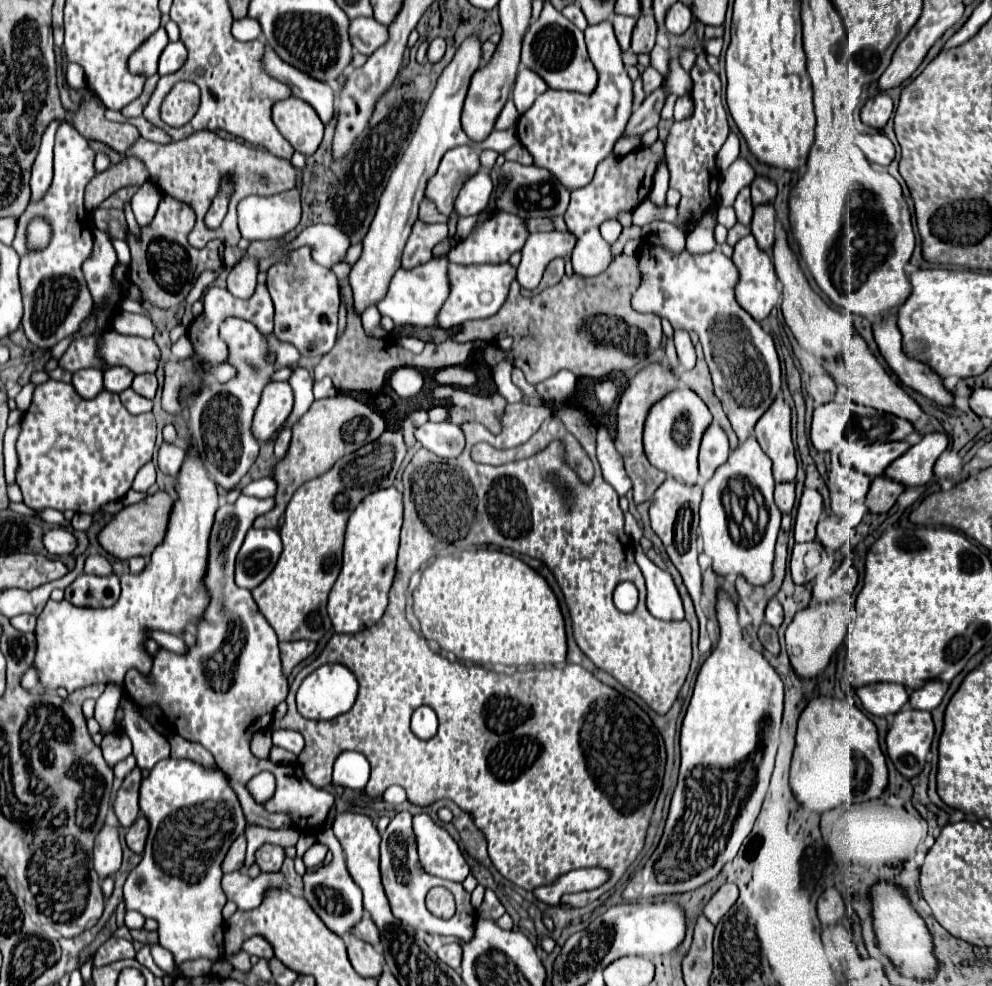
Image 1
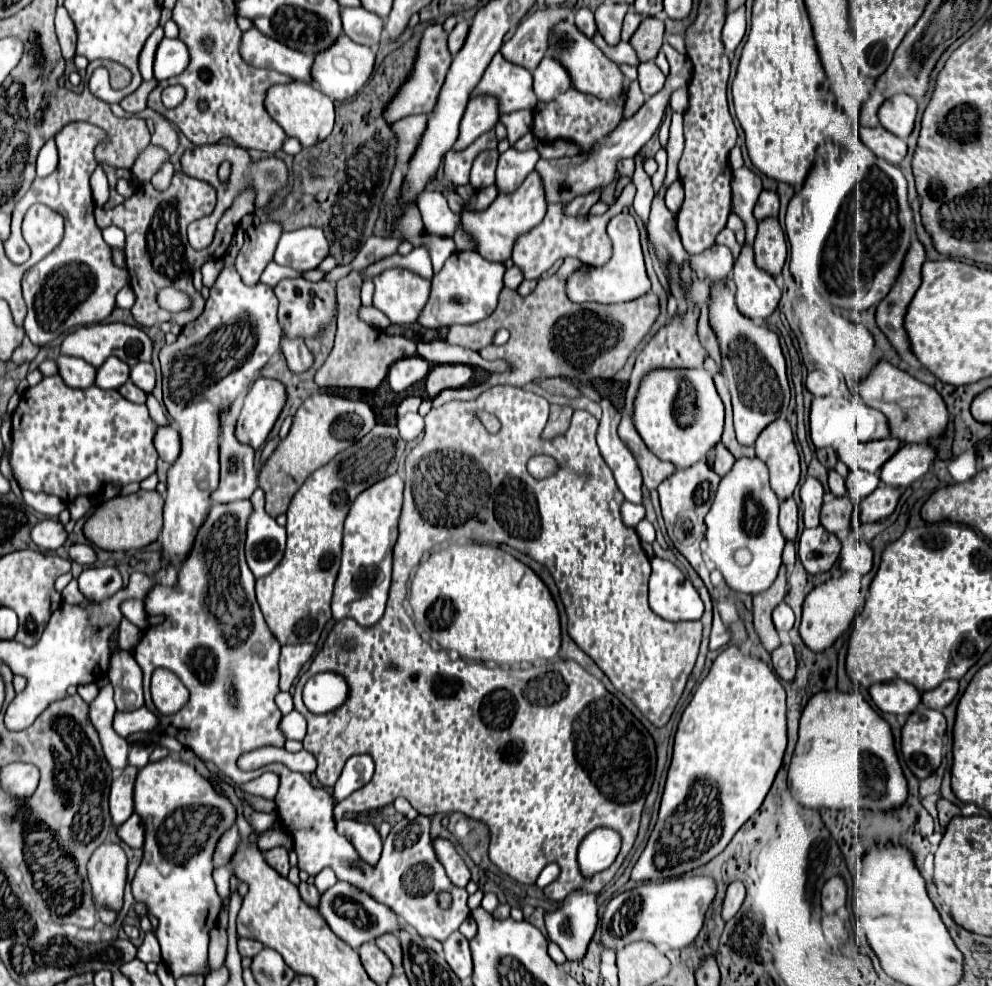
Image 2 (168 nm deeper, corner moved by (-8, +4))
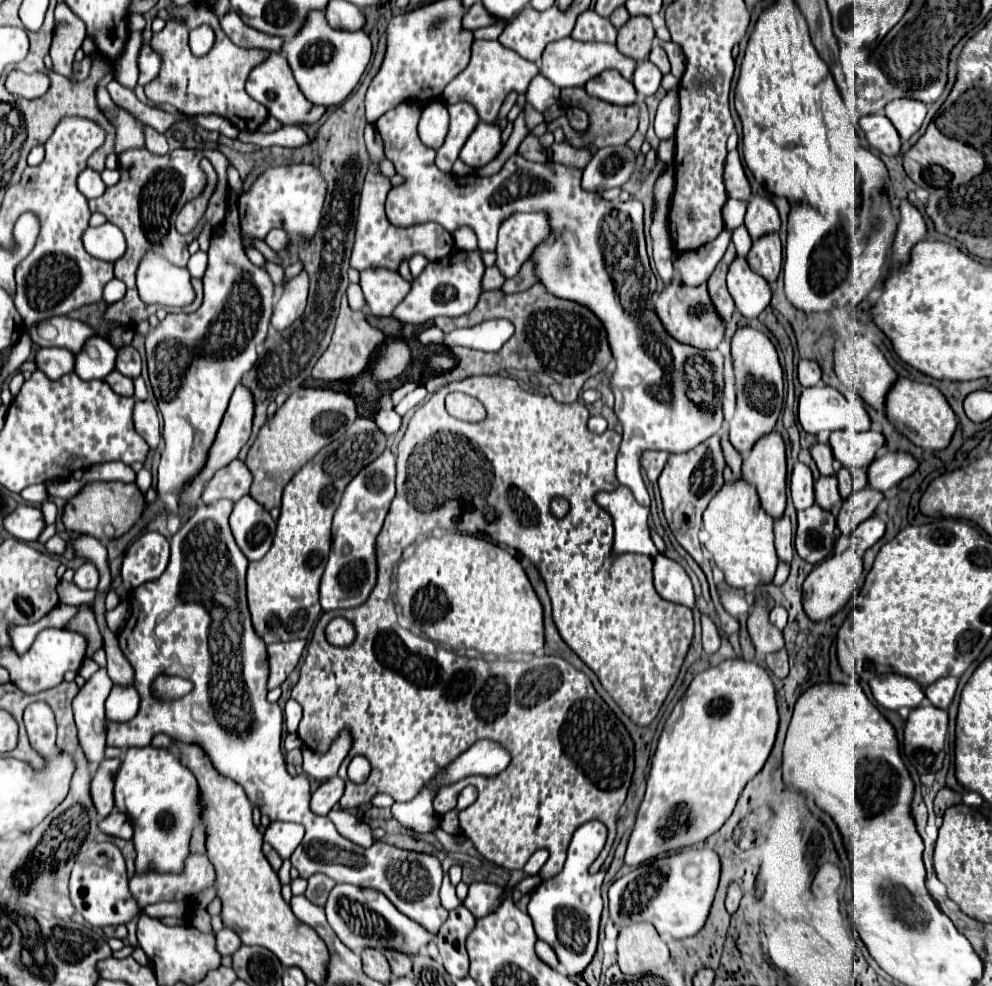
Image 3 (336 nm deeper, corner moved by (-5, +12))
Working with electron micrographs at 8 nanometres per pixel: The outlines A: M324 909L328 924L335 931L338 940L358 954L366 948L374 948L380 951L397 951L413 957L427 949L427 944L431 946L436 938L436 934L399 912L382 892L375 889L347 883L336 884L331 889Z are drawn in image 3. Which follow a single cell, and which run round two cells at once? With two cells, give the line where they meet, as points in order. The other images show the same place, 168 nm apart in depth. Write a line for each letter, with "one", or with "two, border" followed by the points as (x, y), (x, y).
A: one

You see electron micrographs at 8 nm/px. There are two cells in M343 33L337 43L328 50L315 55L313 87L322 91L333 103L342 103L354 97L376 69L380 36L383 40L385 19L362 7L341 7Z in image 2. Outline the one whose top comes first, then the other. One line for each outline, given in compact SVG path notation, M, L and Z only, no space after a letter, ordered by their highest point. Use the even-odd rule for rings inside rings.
M341 7L343 34L357 44L378 50L383 40L385 19L362 7Z
M342 33L337 43L328 50L315 55L313 66L313 87L322 91L333 103L342 103L354 97L376 69L375 61L378 52L367 45L357 44Z

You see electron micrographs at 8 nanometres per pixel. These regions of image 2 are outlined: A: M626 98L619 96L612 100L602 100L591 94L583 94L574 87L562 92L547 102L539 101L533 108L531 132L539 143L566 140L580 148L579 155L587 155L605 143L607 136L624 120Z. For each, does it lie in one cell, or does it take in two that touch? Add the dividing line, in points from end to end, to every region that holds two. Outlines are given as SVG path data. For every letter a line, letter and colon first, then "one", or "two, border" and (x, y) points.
A: one

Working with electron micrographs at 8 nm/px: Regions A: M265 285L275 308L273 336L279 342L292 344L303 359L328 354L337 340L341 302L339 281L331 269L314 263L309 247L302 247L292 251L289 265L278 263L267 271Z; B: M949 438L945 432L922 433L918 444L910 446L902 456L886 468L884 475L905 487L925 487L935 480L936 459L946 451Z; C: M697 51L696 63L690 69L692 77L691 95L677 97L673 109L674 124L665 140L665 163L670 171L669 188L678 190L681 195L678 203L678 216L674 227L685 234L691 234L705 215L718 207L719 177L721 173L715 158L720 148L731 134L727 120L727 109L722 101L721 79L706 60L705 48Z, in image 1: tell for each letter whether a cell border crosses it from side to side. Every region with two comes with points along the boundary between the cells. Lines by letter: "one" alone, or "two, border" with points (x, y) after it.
A: one
B: one
C: two, border (691, 95), (692, 112), (687, 117), (674, 121)

